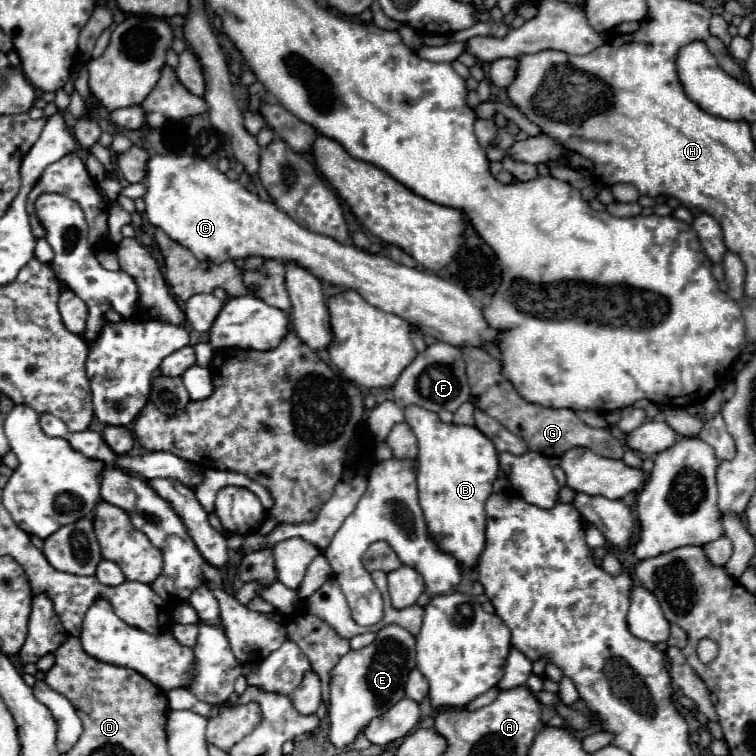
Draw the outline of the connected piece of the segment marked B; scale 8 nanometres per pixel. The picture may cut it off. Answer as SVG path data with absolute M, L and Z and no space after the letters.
M416 405L404 413L418 439L418 497L426 527L440 551L450 553L464 569L474 569L486 543L484 503L498 477L498 451L476 427L442 423L436 413Z

